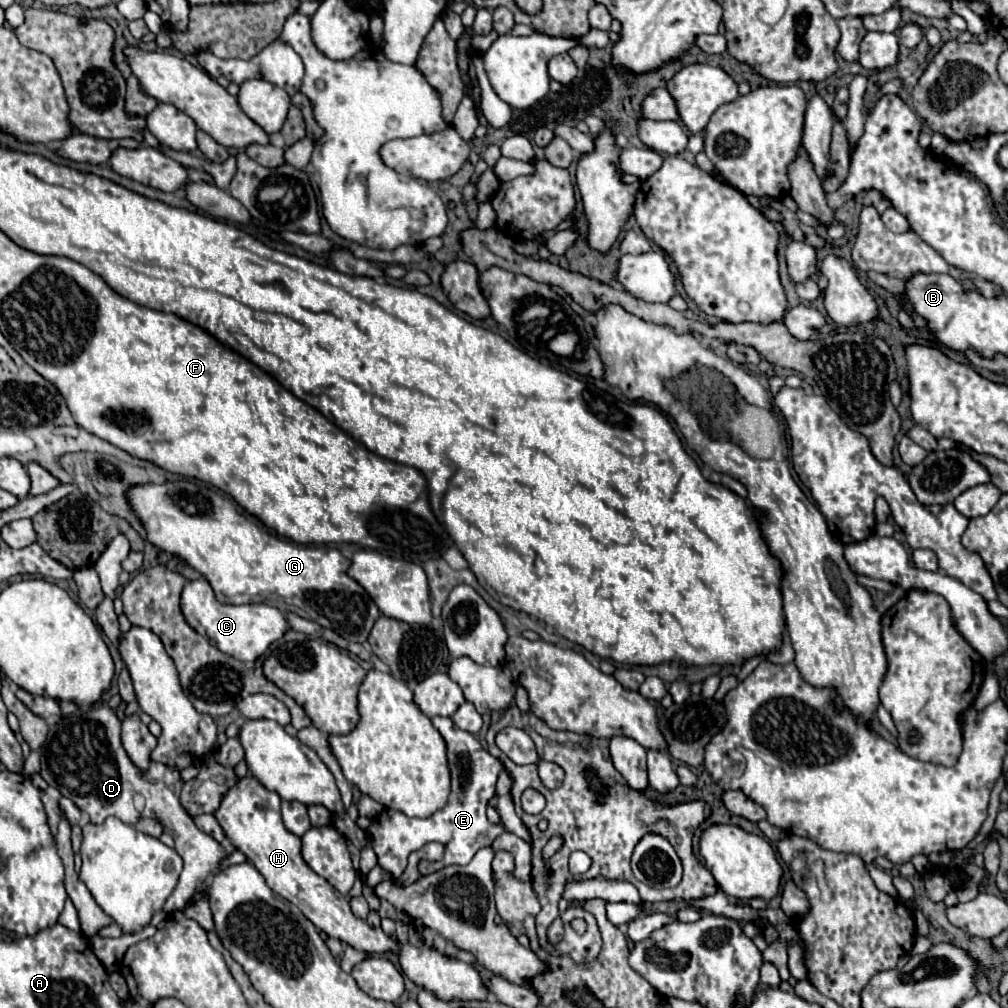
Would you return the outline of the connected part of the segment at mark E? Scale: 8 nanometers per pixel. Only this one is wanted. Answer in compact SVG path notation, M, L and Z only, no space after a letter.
M434 716L432 724L446 740L448 748L448 766L452 772L452 792L450 802L446 808L438 810L430 818L408 818L402 812L396 810L382 810L368 830L370 844L378 856L378 864L392 874L392 878L398 878L408 864L408 854L422 848L428 842L442 842L446 846L446 854L440 862L422 862L420 872L422 874L434 874L442 870L444 866L452 864L468 864L472 856L494 842L496 836L504 832L502 826L494 826L486 818L486 806L490 798L496 796L496 782L502 772L502 762L494 758L488 750L482 750L482 744L466 730L460 730L452 718Z

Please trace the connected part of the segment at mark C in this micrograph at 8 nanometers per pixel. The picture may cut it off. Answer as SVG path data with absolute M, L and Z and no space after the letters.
M206 578L188 582L182 590L182 614L186 618L186 622L202 636L208 638L208 642L212 646L216 646L220 652L234 656L236 660L242 662L254 662L260 656L264 656L264 652L268 650L268 646L276 640L280 640L290 624L286 620L286 616L274 608L274 606L266 606L266 604L246 604L246 606L232 606L232 604L222 604L216 600L212 586L208 584Z

